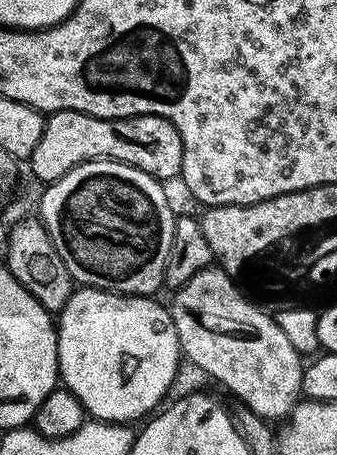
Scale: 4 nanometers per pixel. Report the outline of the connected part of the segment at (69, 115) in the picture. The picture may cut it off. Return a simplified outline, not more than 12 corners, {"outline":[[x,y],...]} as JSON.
{"outline":[[56,111],[28,166],[42,185],[97,159],[159,181],[186,166],[164,117]]}

